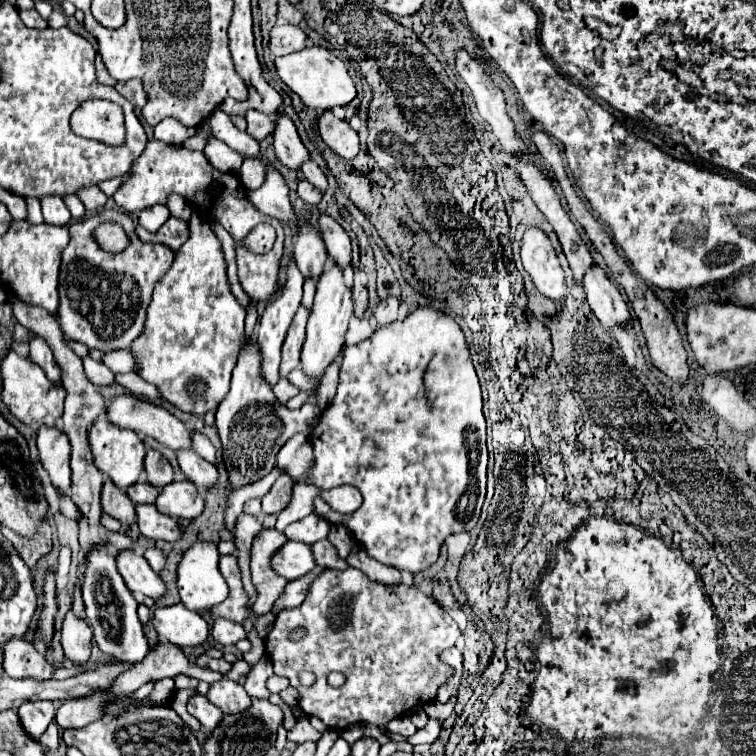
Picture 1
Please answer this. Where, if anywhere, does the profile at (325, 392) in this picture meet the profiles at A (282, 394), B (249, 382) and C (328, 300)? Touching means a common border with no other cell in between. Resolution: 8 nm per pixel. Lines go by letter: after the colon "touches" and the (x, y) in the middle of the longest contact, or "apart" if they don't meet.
A: apart
B: touches (317, 405)
C: touches (321, 380)

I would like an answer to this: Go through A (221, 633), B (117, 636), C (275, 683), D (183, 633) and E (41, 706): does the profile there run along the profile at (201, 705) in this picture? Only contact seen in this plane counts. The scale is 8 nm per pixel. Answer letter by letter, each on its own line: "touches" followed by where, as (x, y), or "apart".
A: apart
B: apart
C: apart
D: apart
E: apart

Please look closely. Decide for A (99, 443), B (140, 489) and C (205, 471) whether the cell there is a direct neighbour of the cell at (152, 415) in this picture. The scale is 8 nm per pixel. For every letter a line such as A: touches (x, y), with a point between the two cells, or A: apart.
A: touches (122, 427)
B: apart
C: touches (182, 449)

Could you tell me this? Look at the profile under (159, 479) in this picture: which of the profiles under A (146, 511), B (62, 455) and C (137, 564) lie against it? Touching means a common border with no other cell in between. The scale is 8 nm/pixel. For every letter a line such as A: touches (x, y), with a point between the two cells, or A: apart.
A: apart
B: apart
C: apart

